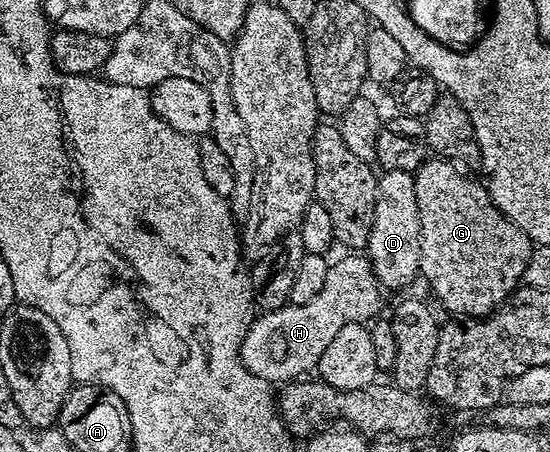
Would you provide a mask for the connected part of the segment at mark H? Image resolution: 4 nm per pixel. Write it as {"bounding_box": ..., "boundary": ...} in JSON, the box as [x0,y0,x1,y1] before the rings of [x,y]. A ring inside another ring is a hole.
{"bounding_box":[254,256,380,384],"boundary":[[[344,256],[341,262],[333,261],[329,265],[326,272],[326,284],[322,284],[322,292],[318,292],[318,296],[314,296],[314,300],[310,300],[310,304],[302,306],[287,305],[281,310],[264,312],[255,319],[254,336],[256,332],[256,366],[254,373],[262,380],[273,384],[291,384],[297,380],[303,379],[305,376],[319,367],[322,360],[322,352],[326,352],[326,347],[330,345],[330,340],[334,340],[334,336],[338,336],[338,332],[342,332],[342,328],[346,328],[346,324],[367,323],[367,318],[375,319],[376,313],[380,310],[380,296],[378,291],[378,283],[372,272],[371,265],[364,256]]]}

